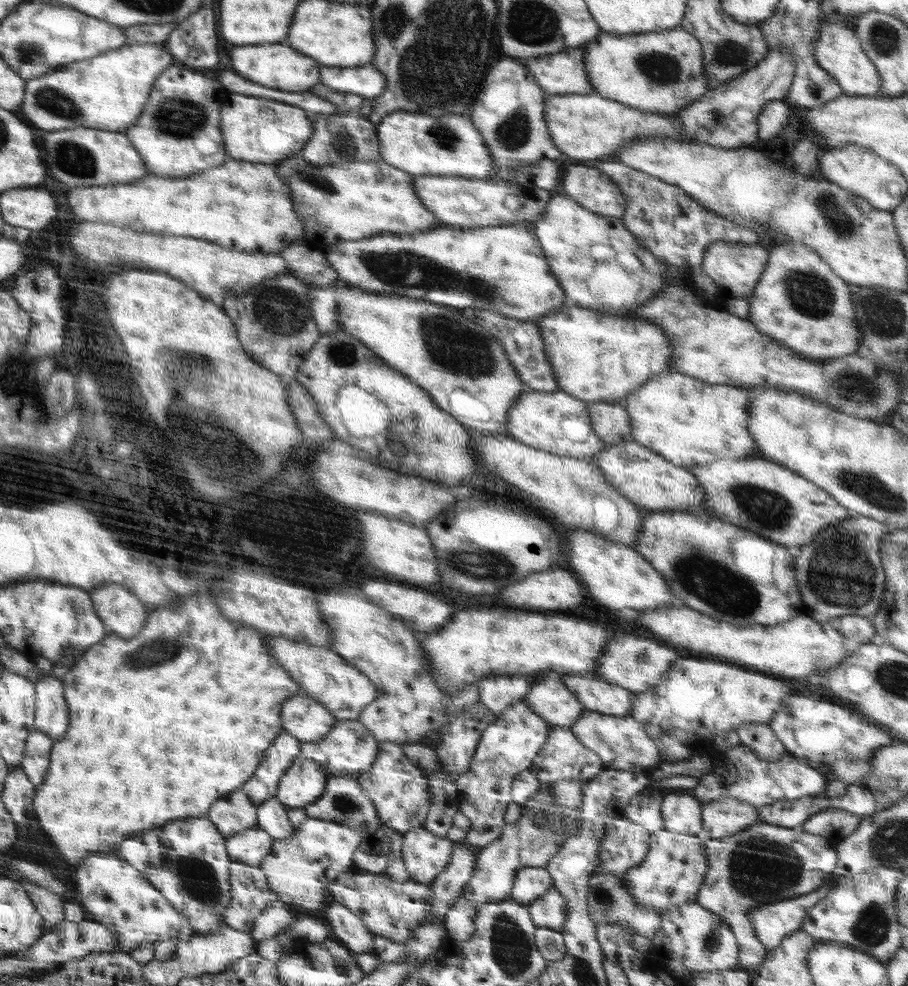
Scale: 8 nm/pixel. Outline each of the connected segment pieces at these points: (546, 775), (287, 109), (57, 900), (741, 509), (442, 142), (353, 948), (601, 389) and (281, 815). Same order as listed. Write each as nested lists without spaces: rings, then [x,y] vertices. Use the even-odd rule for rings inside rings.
[[[555,726],[548,734],[544,746],[540,748],[538,756],[534,758],[529,772],[532,772],[537,777],[540,785],[547,785],[560,780],[582,782],[584,784],[597,776],[604,768],[602,759],[596,752],[585,747],[574,736],[570,727]]]
[[[229,93],[220,103],[222,103],[220,106],[220,131],[222,131],[228,159],[273,165],[276,161],[290,158],[294,154],[301,154],[304,144],[310,140],[310,136],[314,132],[313,114],[288,103],[238,93]]]
[[[20,880],[20,884],[27,889],[28,896],[35,904],[40,917],[43,918],[43,934],[50,932],[52,928],[56,928],[56,924],[60,924],[64,920],[66,913],[64,911],[65,903],[60,895],[48,892],[46,888],[36,886],[32,882],[24,882]]]
[[[758,456],[744,460],[714,458],[693,465],[688,471],[704,487],[703,511],[779,545],[798,547],[810,544],[822,530],[844,522],[852,514],[812,481]]]
[[[406,111],[390,112],[376,124],[378,137],[378,153],[380,159],[409,172],[413,176],[458,176],[458,178],[482,178],[496,181],[496,165],[492,161],[492,153],[472,123],[471,115],[429,115]]]
[[[330,902],[326,910],[326,920],[331,930],[331,937],[353,954],[370,952],[375,934],[370,932],[364,921],[348,908]]]
[[[565,306],[558,313],[551,313],[544,319],[532,323],[538,325],[542,333],[542,343],[552,371],[556,373],[560,391],[570,393],[578,400],[587,403],[605,401],[606,403],[621,402],[628,394],[638,390],[642,384],[650,380],[654,374],[670,371],[670,359],[673,358],[673,344],[662,332],[660,325],[648,320],[625,319],[611,316],[593,309]]]
[[[270,798],[257,807],[257,827],[264,830],[273,840],[288,838],[294,833],[287,815],[288,808],[276,798]]]

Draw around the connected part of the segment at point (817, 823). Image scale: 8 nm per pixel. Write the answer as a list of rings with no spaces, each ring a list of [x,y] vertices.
[[[829,809],[808,817],[802,824],[802,828],[809,834],[822,836],[837,845],[854,833],[861,819],[846,810]]]

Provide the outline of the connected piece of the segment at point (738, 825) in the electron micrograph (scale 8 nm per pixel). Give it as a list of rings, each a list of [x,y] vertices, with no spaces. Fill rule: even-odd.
[[[718,798],[703,804],[701,839],[724,839],[762,823],[759,810],[736,798]]]

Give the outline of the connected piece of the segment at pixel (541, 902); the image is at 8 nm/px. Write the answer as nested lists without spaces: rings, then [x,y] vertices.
[[[552,887],[540,899],[527,904],[530,919],[537,927],[560,931],[566,921],[567,907],[564,896]]]

